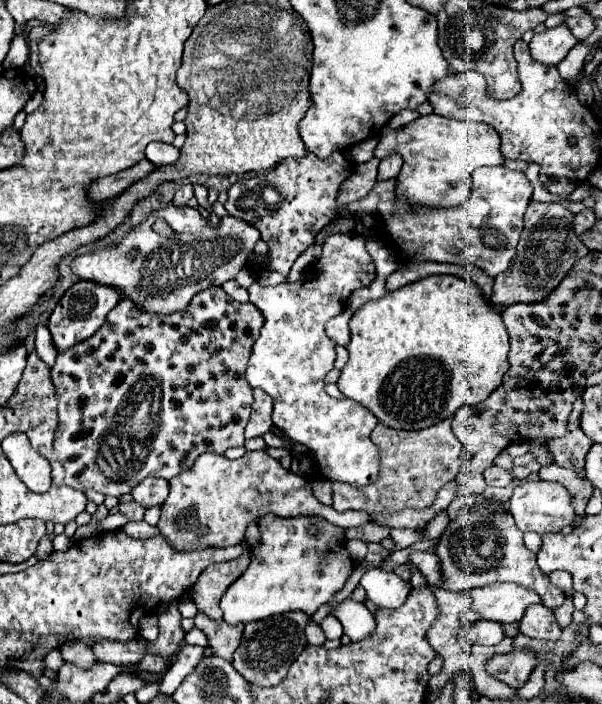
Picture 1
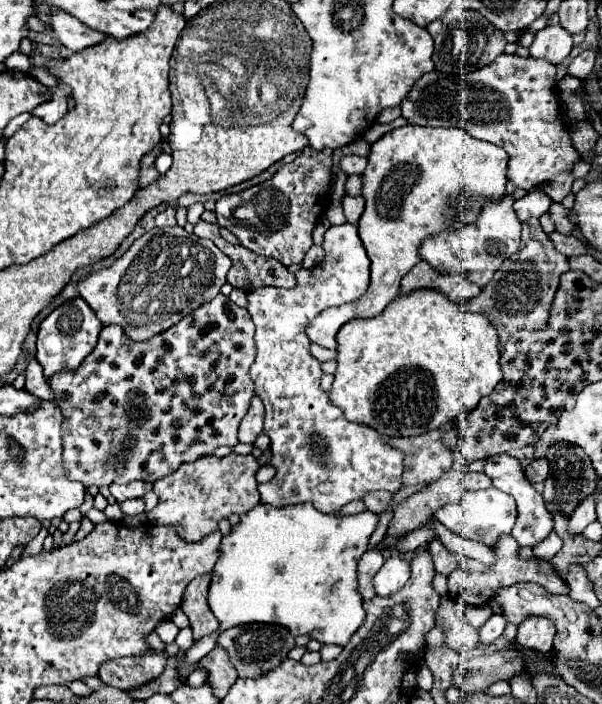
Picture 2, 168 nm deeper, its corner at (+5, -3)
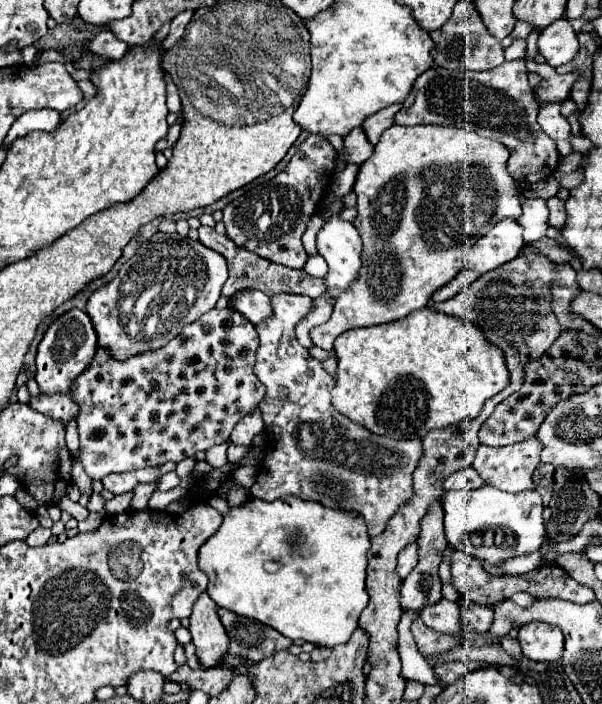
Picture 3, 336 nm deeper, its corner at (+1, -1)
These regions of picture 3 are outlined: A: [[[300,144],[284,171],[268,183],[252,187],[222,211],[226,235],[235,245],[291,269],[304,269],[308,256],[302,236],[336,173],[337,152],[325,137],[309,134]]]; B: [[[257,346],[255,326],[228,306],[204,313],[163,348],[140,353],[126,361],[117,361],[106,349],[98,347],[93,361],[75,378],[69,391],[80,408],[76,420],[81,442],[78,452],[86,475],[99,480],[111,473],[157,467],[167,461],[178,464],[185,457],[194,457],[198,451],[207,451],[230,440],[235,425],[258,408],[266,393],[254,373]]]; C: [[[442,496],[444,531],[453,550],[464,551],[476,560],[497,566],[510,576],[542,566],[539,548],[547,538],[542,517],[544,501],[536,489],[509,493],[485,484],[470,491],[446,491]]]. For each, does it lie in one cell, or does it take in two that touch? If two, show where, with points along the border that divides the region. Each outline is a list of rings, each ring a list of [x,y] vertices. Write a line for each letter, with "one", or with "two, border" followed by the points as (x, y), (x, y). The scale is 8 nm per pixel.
A: one
B: one
C: two, border (538, 552), (535, 551), (507, 559), (497, 566)

